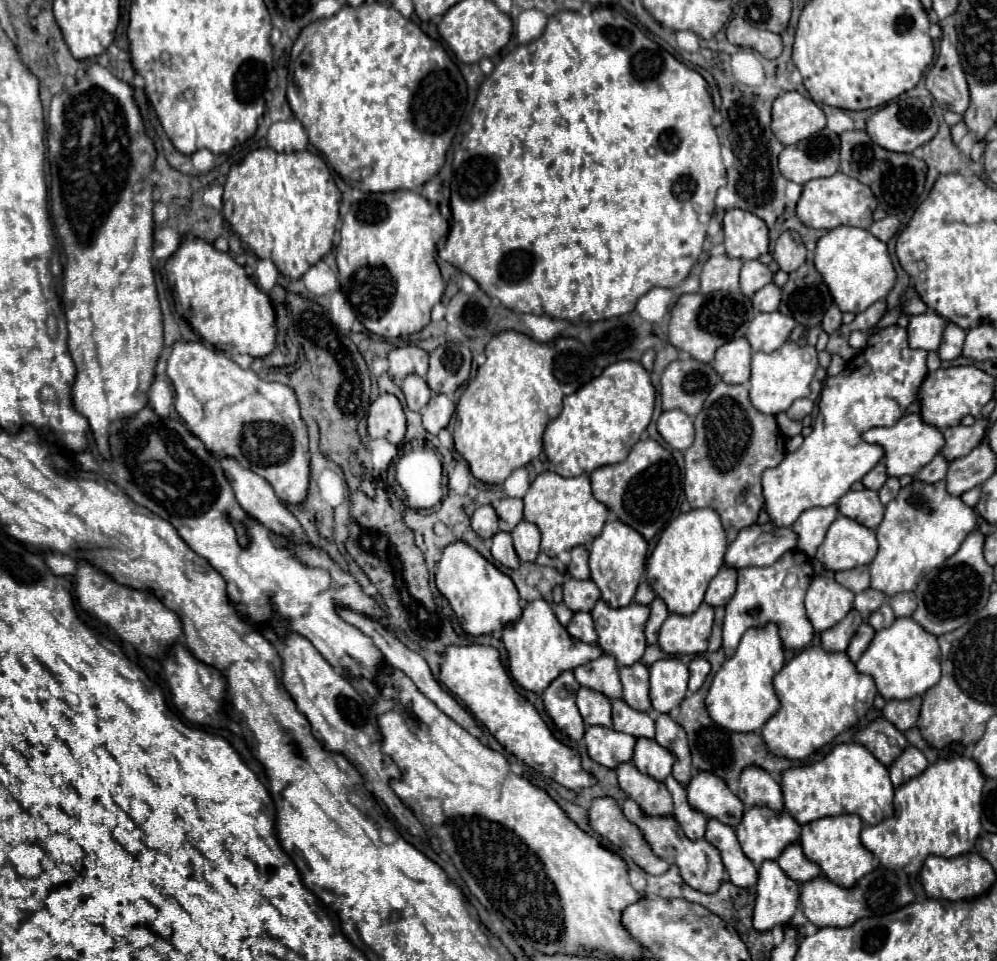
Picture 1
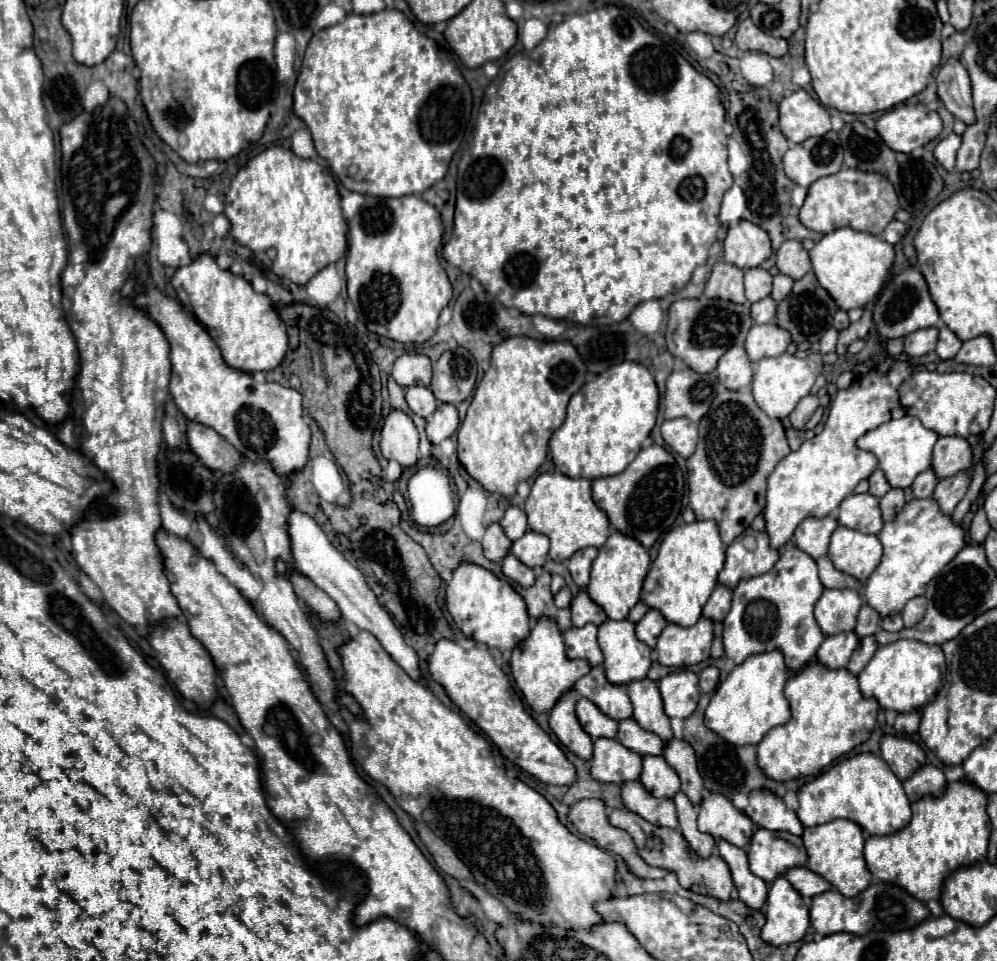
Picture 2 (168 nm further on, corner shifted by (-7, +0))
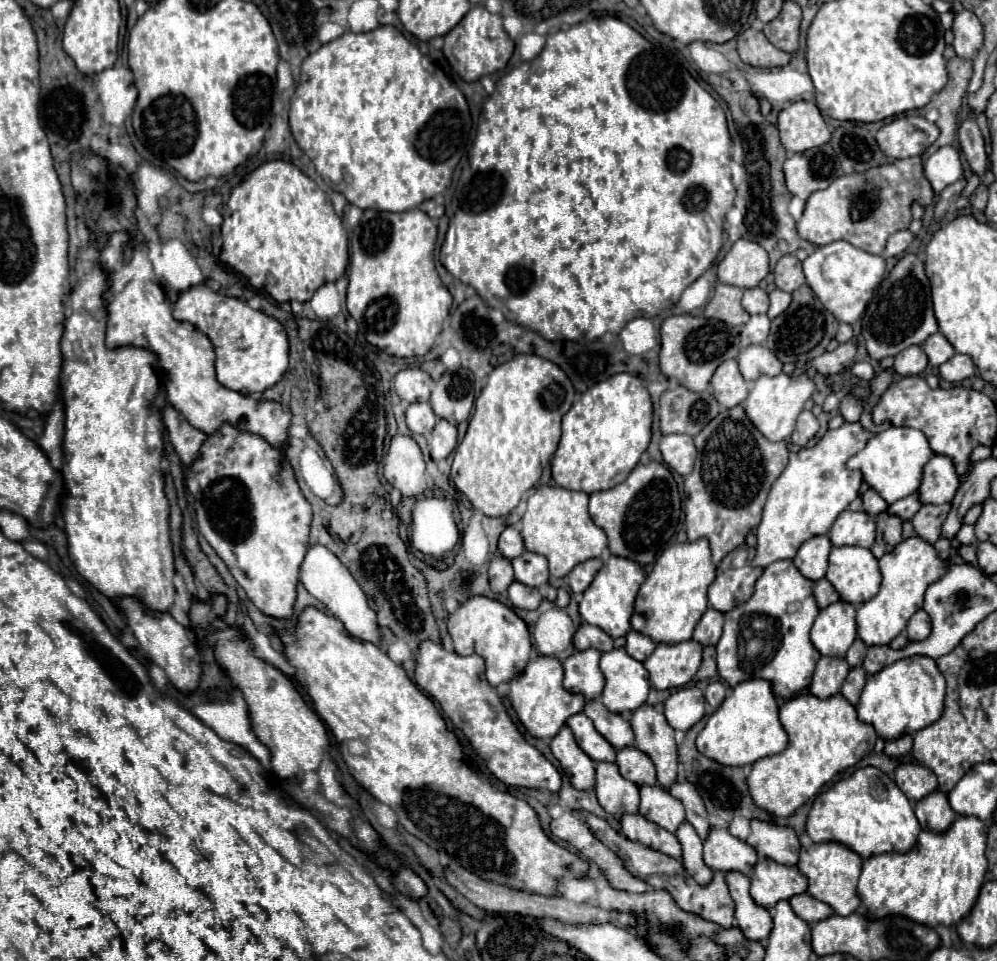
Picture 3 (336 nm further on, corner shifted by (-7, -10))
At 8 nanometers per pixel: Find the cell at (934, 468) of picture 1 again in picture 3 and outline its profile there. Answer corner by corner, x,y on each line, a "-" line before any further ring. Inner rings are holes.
916,491
916,493
912,493
912,495
908,495
908,497
892,503
888,509
890,509
892,513
900,515
902,519
912,519
920,507
922,507
922,503
920,503
920,493

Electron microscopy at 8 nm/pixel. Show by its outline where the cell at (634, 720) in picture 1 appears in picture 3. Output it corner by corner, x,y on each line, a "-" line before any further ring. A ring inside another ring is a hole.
624,747
618,751
616,763
620,767
620,773
626,779
634,781
636,785
656,783
656,767
644,751
640,751
636,747

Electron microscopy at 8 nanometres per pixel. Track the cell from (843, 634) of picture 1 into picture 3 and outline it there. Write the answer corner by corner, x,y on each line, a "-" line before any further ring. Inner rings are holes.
820,657
812,677
810,693
818,695
820,699
826,699
826,695
838,693
848,671
850,671
850,665
844,657

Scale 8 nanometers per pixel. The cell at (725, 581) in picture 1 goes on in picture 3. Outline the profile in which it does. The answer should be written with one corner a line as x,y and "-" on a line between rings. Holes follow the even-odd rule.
710,607
698,621
692,639
702,645
716,645
722,635
722,623
724,623
724,613

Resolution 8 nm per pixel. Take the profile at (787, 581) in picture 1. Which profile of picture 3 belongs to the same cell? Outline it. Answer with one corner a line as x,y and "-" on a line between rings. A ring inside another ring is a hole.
782,559
782,561
768,565
764,569
762,577
756,581
754,595
746,603
724,613
724,633
716,645
716,651
718,651
716,663
718,663
720,677
726,679
730,683
730,687
734,687
746,679
756,679
756,677
768,679
768,681
772,681
774,693
778,697
786,697
786,699
806,691
812,681
816,661
820,659
820,653
816,651
816,647
810,641
810,627
812,627
818,611
820,611
820,607
814,599
814,581
804,577
792,559
-
792,603
796,605
796,611
790,613
788,607

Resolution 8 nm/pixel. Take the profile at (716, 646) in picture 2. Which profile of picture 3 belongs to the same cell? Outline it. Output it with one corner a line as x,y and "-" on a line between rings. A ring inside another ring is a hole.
708,645
704,649
704,659
702,659
702,665
700,665
694,681
716,677
716,673
718,673
718,669
716,669
716,647
714,645

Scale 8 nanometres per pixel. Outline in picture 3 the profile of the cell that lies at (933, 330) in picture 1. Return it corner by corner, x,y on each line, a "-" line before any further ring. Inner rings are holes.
914,345
902,351
902,355
896,355
894,371
898,375
920,375
926,369
926,365
928,365
928,355
920,345

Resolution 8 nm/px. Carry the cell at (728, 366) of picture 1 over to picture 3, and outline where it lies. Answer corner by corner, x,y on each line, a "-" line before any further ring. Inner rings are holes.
730,359
718,367
710,385
712,385
714,397
724,407
740,405
748,395
748,381
738,371
738,363
734,359

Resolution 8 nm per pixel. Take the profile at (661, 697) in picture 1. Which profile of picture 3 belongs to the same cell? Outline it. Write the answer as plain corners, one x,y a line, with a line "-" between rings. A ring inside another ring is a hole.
680,687
664,701
664,715
672,729
688,731
706,713
706,701
698,687

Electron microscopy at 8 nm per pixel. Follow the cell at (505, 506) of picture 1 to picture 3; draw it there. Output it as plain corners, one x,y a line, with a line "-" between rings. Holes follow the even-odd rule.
508,525
498,541
498,553
504,555
506,559
514,559
524,551
524,539
520,531
514,525

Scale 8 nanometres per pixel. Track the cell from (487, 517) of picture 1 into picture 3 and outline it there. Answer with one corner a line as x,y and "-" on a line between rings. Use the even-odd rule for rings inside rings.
496,555
490,561
488,567
488,575
490,575
490,587
494,593
504,593
508,589
508,585
514,581
514,569
510,567
510,559

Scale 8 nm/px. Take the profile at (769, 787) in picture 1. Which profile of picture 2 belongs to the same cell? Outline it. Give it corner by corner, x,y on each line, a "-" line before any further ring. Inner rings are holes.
768,791
750,793
750,803
744,811
756,827
770,831
788,831
792,835
802,835
802,823
796,813
790,811
784,801

